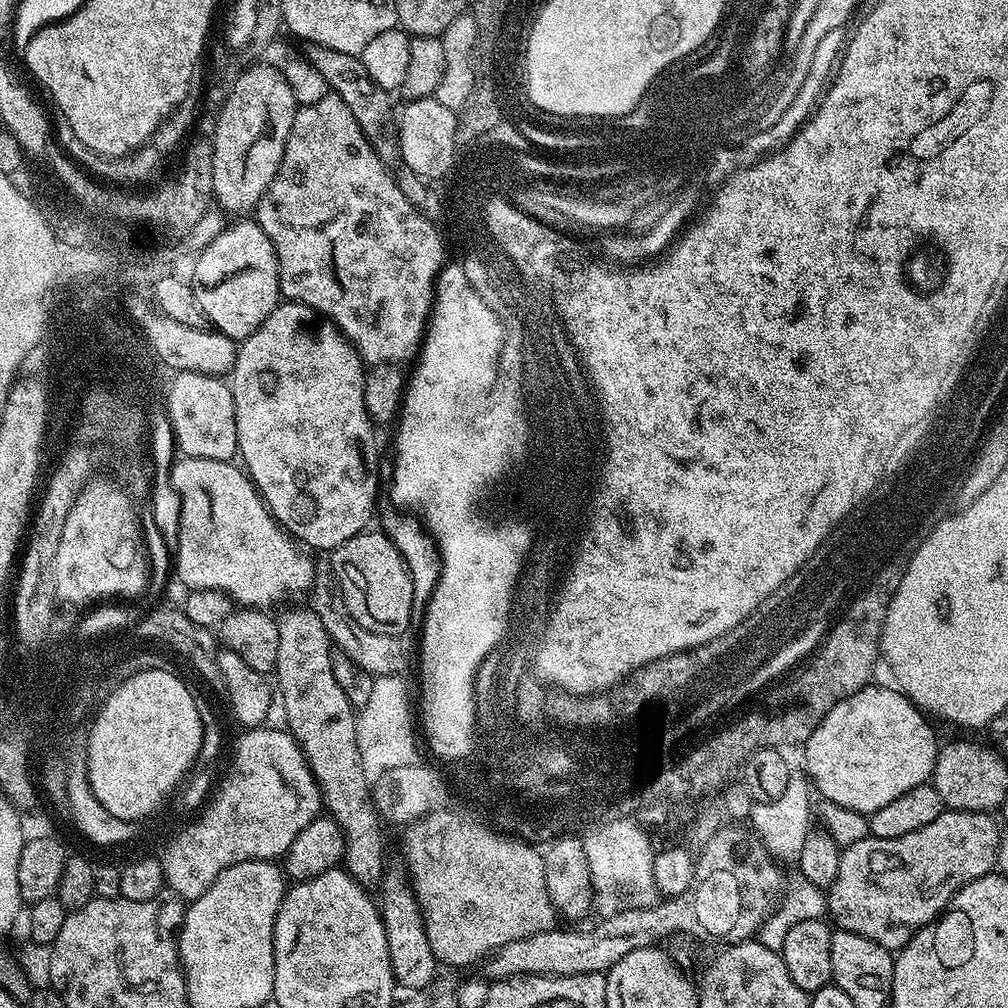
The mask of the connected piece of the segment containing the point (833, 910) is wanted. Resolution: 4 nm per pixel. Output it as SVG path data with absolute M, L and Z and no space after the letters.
M946 810L938 818L934 818L934 822L930 822L930 826L922 826L922 830L914 830L910 834L902 834L902 838L878 838L869 834L862 842L854 842L854 846L843 849L840 853L840 861L838 862L838 874L826 892L826 912L829 917L832 915L833 921L831 920L831 923L839 931L862 934L862 938L870 938L874 942L878 942L878 946L882 946L883 948L889 950L904 948L916 937L918 930L927 928L948 907L948 904L952 901L952 897L956 895L958 889L965 888L970 882L989 875L997 867L996 852L1000 848L1002 829L996 825L994 817L995 815L986 812L954 812Z

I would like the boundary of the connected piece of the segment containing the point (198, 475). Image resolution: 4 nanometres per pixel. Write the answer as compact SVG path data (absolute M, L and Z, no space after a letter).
M210 458L177 459L172 466L171 479L178 498L181 499L180 529L177 534L176 572L185 589L213 588L232 597L237 605L261 610L271 609L271 604L287 596L307 593L316 576L316 568L308 556L299 552L297 541L276 523L251 479L235 463Z

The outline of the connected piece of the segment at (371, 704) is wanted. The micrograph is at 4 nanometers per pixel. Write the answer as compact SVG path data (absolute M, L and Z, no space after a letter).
M398 674L382 675L373 679L370 699L357 713L355 724L355 741L358 743L359 760L362 762L364 780L369 784L385 776L392 763L398 764L396 746L408 736L408 725L414 722L414 712L407 704L406 686Z

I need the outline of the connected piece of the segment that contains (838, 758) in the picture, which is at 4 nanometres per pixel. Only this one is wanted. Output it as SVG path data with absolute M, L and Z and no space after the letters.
M876 682L869 683L848 699L836 701L810 734L802 748L803 767L815 791L820 791L825 801L846 806L855 812L871 814L894 802L894 798L902 798L906 790L914 790L914 786L925 783L931 777L938 751L936 736L924 721L925 713L907 696L895 695L892 696L888 688L879 688Z

